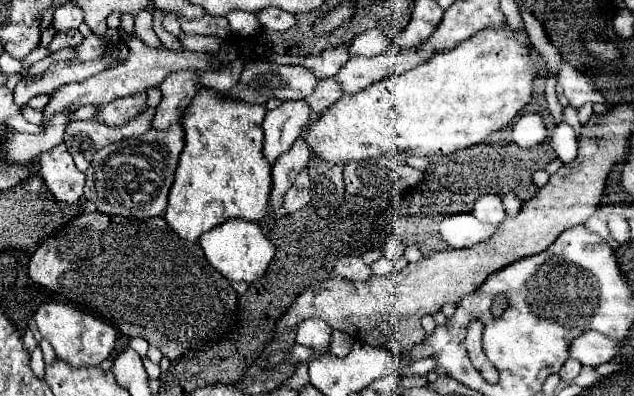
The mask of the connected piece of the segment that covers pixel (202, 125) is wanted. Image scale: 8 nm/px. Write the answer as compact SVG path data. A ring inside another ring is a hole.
M197 86L191 106L185 110L181 126L185 130L185 146L175 170L175 182L169 192L169 206L165 210L167 224L185 240L197 242L199 236L225 220L263 220L269 210L269 196L273 188L271 166L263 156L263 118L267 108L263 104L247 104L243 100L221 96L213 88Z

